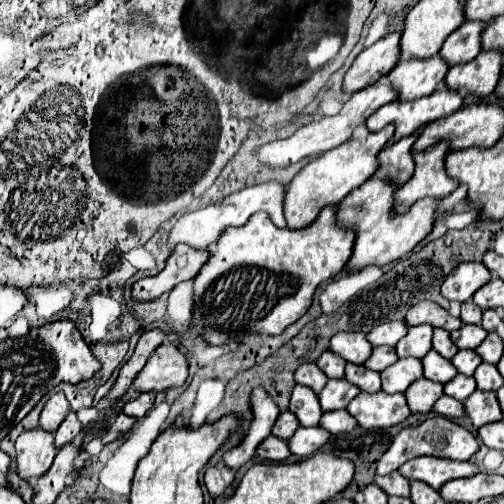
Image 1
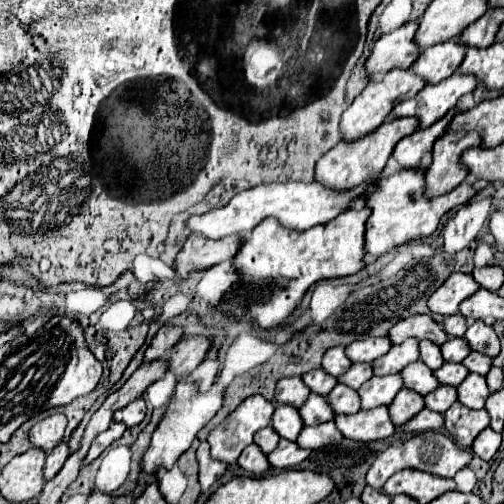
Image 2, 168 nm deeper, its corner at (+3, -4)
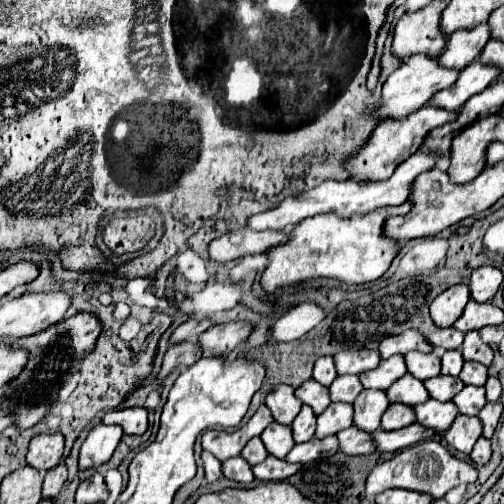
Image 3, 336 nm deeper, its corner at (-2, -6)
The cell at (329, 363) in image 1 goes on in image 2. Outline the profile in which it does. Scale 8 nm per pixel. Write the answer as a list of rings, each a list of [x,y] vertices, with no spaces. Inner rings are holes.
[[[316,368],[316,370],[312,370],[312,372],[306,372],[306,374],[302,376],[302,380],[304,380],[304,384],[306,384],[312,392],[322,394],[322,396],[326,396],[326,394],[334,388],[334,384],[338,382],[334,376],[326,374],[322,368]]]

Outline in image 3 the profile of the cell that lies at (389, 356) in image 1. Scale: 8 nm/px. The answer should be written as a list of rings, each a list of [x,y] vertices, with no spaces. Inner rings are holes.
[[[339,376],[329,386],[329,396],[331,396],[331,402],[353,404],[353,400],[357,398],[357,394],[361,390],[363,390],[363,386],[357,376]]]

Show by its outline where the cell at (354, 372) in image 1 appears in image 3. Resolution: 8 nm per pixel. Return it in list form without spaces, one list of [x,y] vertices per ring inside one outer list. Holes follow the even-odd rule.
[[[345,402],[329,404],[327,410],[321,416],[317,416],[315,438],[327,438],[331,434],[337,434],[339,430],[345,430],[345,428],[353,426],[351,410],[353,410],[353,406],[345,404]]]

